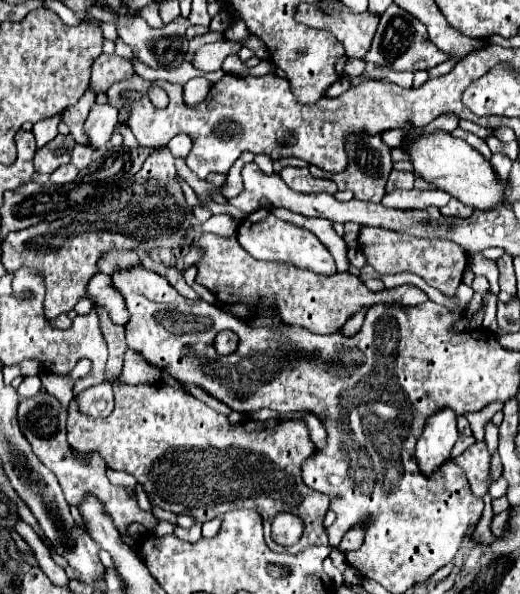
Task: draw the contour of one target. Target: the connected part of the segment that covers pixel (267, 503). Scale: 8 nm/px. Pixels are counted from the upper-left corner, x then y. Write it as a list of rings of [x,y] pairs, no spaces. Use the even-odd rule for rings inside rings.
[[[96,306],[100,326],[104,332],[104,338],[108,342],[108,370],[106,380],[114,386],[114,412],[108,418],[90,418],[78,410],[76,398],[72,398],[68,406],[68,442],[74,450],[86,454],[90,450],[98,450],[100,456],[106,460],[108,468],[122,470],[132,474],[142,488],[148,494],[148,500],[154,506],[160,506],[164,510],[172,510],[174,514],[186,514],[198,522],[208,522],[216,516],[222,516],[228,510],[236,508],[254,508],[260,512],[264,520],[264,538],[266,544],[276,553],[298,554],[306,546],[314,544],[328,544],[322,520],[328,512],[330,498],[322,492],[316,492],[308,488],[302,482],[300,466],[306,458],[314,454],[314,444],[308,436],[308,430],[302,422],[296,420],[242,420],[240,424],[230,424],[224,414],[214,412],[204,402],[192,398],[180,388],[174,388],[166,382],[158,384],[140,384],[140,386],[128,386],[120,382],[120,374],[124,363],[124,354],[128,349],[125,339],[124,326],[118,326],[110,320],[108,310],[102,306]],[[280,512],[290,512],[298,516],[304,522],[304,528],[308,528],[308,538],[298,540],[298,544],[284,547],[276,544],[270,538],[270,524]]]

